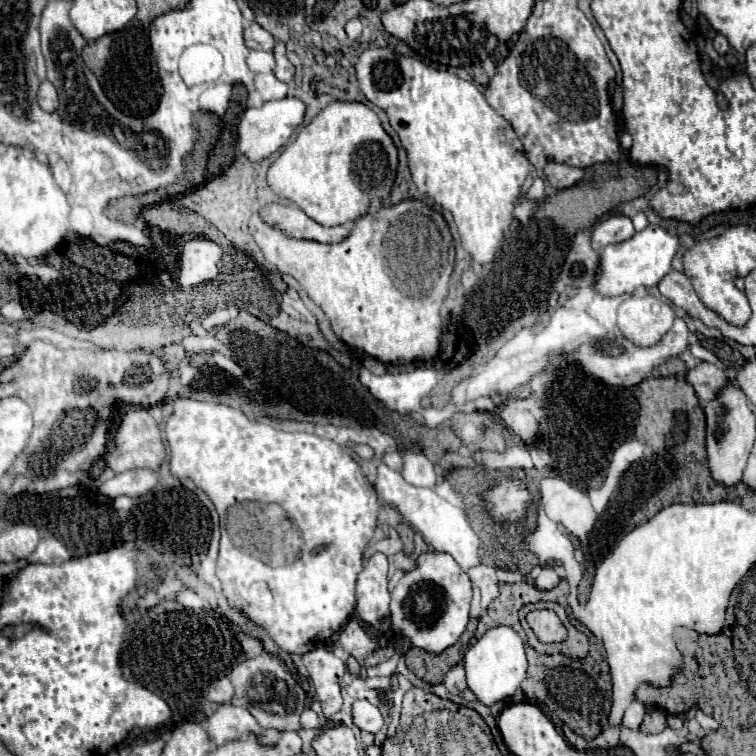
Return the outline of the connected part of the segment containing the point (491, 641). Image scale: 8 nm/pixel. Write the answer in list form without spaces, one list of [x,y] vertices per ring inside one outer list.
[[[510,626],[490,628],[476,644],[468,648],[468,652],[464,654],[464,666],[470,690],[476,694],[480,702],[490,706],[502,698],[512,696],[520,688],[520,682],[526,678],[524,642],[518,636],[518,632]]]

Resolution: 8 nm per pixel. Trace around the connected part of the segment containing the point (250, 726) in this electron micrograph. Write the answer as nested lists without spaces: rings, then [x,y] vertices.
[[[222,704],[214,712],[214,716],[208,720],[208,734],[216,746],[226,744],[228,740],[240,738],[244,732],[256,732],[266,744],[272,744],[276,736],[280,734],[278,730],[264,730],[258,726],[254,716],[240,706],[234,704]]]

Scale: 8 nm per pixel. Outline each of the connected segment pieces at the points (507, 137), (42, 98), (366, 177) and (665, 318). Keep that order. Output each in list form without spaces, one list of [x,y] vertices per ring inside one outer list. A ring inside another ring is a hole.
[[[392,46],[364,50],[358,56],[354,68],[358,86],[364,96],[388,114],[390,126],[396,130],[402,148],[406,150],[412,180],[418,190],[452,212],[462,238],[462,246],[472,254],[476,262],[492,262],[496,250],[500,248],[502,236],[512,222],[512,210],[520,196],[520,186],[530,172],[524,144],[516,136],[512,124],[486,102],[484,94],[476,88],[474,82],[462,80],[450,70],[430,68],[420,58],[404,56]]]
[[[44,82],[38,92],[38,104],[44,112],[56,112],[58,110],[58,96],[56,88],[50,82]]]
[[[332,102],[318,112],[298,136],[288,142],[268,170],[268,186],[282,198],[298,204],[306,216],[322,226],[338,226],[360,218],[372,202],[388,200],[398,166],[398,152],[392,138],[384,132],[380,118],[360,102]]]
[[[652,294],[630,296],[618,308],[618,328],[636,346],[656,344],[672,328],[672,320],[672,306]]]

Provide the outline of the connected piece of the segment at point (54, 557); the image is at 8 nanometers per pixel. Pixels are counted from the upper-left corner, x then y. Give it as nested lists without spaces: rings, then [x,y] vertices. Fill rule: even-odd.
[[[54,536],[42,538],[38,548],[32,552],[32,556],[28,556],[28,562],[42,562],[42,564],[60,564],[70,560],[70,552],[66,550],[66,546],[56,540]]]

